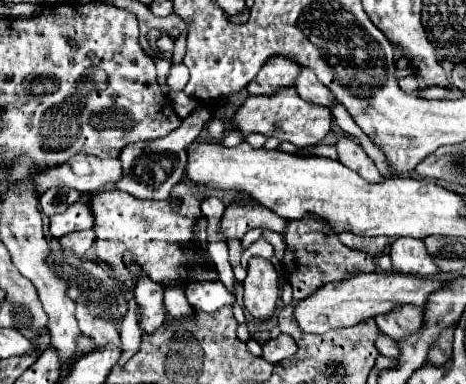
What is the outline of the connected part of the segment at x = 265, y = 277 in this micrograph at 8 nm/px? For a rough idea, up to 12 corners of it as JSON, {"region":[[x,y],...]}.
{"region":[[253,256],[243,282],[243,306],[253,318],[275,312],[275,266]]}

